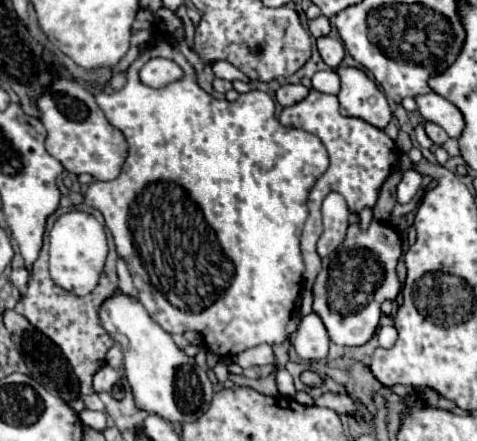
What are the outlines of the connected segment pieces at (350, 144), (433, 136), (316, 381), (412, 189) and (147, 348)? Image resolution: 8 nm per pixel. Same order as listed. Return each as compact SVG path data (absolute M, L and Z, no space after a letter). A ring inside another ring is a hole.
M315 89L309 91L309 95L281 111L281 123L287 127L303 129L323 141L329 153L329 169L317 179L311 195L309 195L309 219L303 227L303 239L301 239L301 255L305 261L305 273L303 273L303 290L300 312L303 316L312 312L313 295L312 289L315 279L321 271L321 257L317 255L317 241L323 233L321 225L321 201L331 191L337 191L345 197L351 213L361 213L365 207L375 207L379 199L381 185L387 181L387 177L397 169L401 151L397 145L385 135L385 131L353 117L343 117L339 113L339 101L335 95L325 95Z
M425 123L425 131L427 131L427 137L435 143L435 145L443 145L449 137L447 137L447 133L439 127L439 125L435 125L435 123Z
M307 369L307 371L303 371L303 373L301 373L301 381L305 383L305 387L307 387L307 389L323 387L323 377L321 377L317 371L311 371L311 369Z
M407 169L405 173L403 173L403 179L401 179L401 183L397 185L397 201L401 203L401 205L407 205L413 197L415 197L415 193L417 193L417 189L421 187L421 181L423 181L423 175L417 171L417 169Z
M121 291L107 299L101 307L101 321L115 343L123 349L125 375L129 379L135 405L147 413L155 413L171 423L199 419L211 405L213 385L203 367L187 357L145 311L137 297L125 297Z

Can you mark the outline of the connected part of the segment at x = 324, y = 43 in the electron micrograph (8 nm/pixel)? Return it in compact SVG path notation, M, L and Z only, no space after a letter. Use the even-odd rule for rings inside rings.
M319 37L319 39L317 39L317 49L319 49L321 59L323 59L331 69L339 67L341 61L343 61L343 57L345 57L343 45L341 45L337 39L333 39L333 37Z

